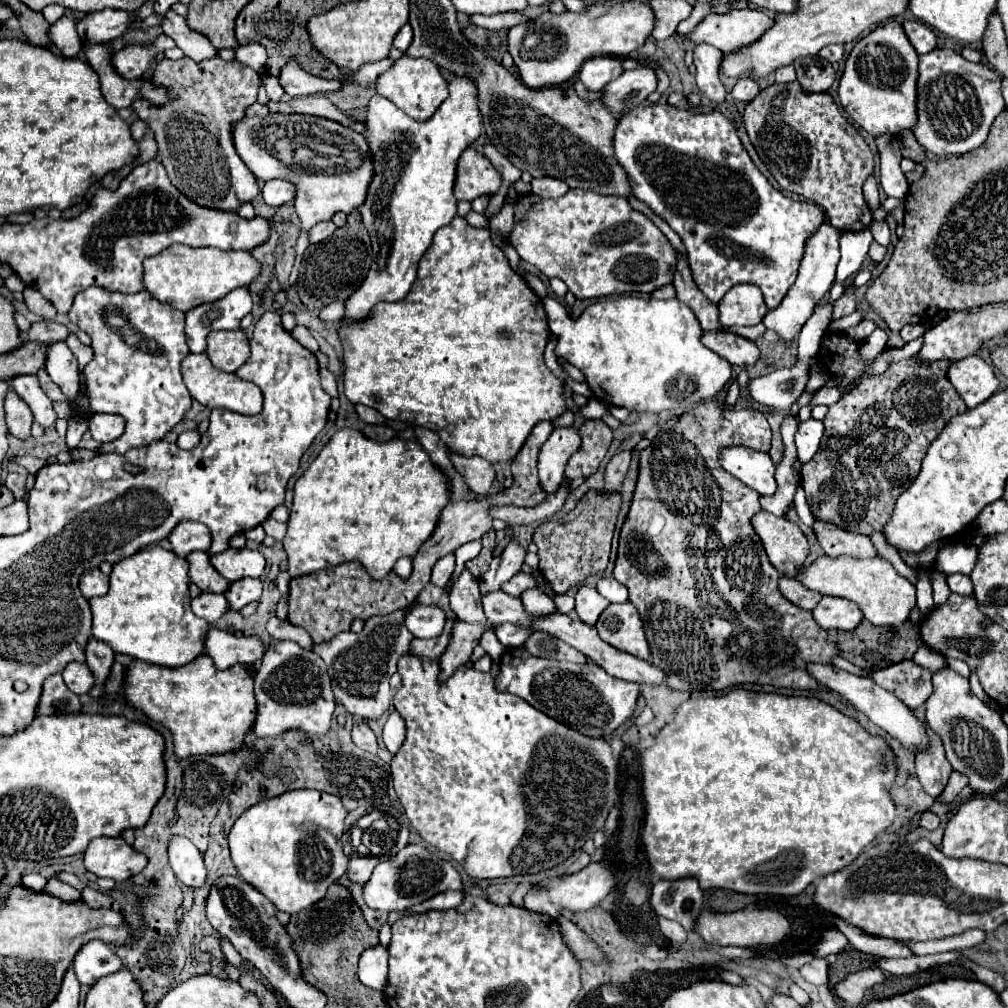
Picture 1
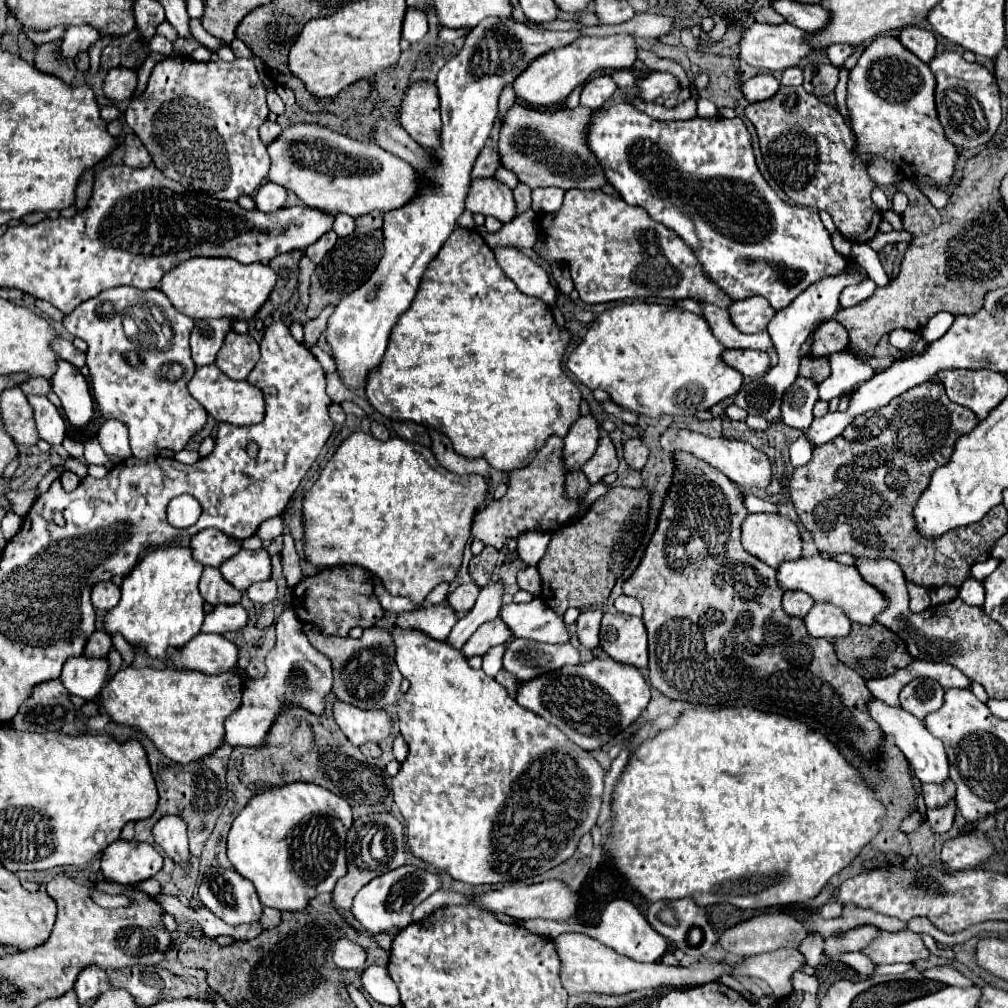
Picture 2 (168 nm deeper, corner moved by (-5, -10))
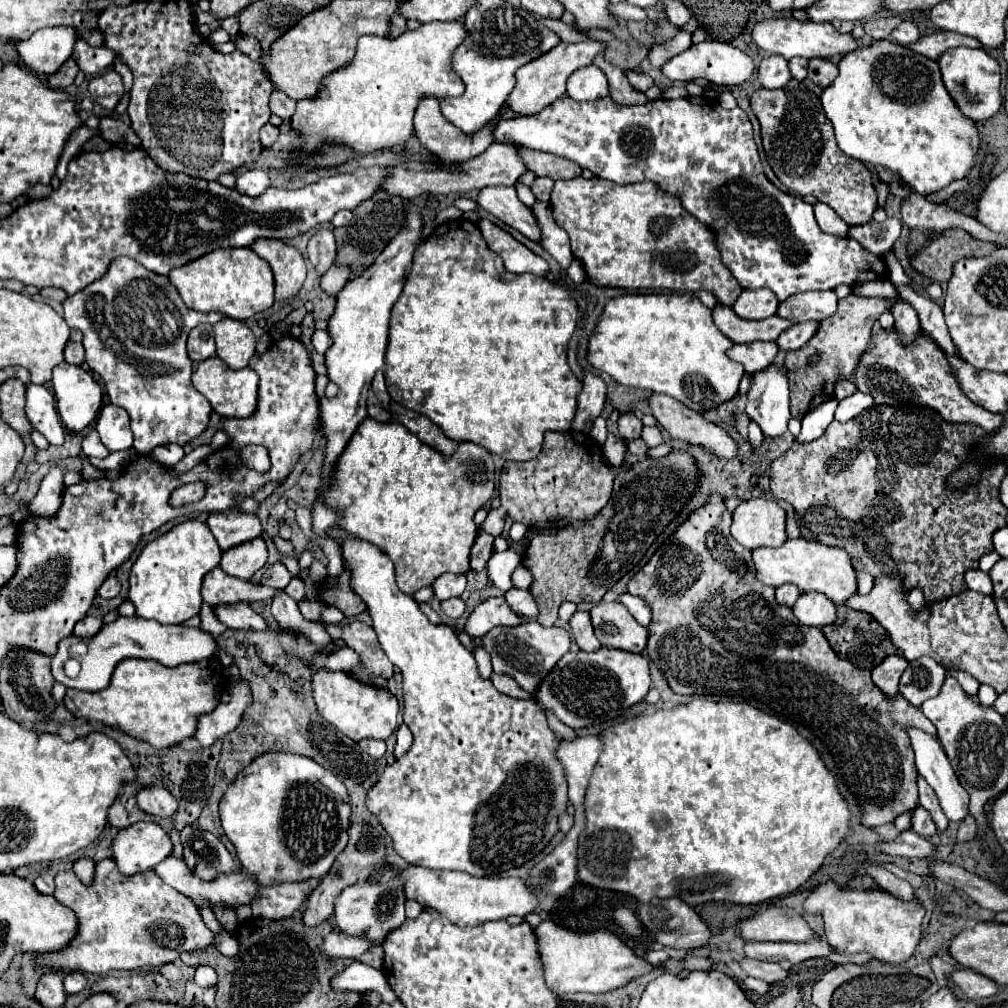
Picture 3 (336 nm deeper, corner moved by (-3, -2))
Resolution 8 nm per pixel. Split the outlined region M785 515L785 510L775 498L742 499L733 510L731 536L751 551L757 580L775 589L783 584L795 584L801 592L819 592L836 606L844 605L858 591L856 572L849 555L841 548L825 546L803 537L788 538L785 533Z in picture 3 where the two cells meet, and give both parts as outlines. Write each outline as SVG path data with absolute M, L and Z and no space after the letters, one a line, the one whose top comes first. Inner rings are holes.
M750 497L734 508L731 536L744 548L778 548L787 540L786 513L774 499Z
M799 537L787 538L778 548L760 547L750 551L757 580L775 589L783 584L795 584L801 592L824 594L836 606L844 605L858 591L855 569L849 555L841 548Z

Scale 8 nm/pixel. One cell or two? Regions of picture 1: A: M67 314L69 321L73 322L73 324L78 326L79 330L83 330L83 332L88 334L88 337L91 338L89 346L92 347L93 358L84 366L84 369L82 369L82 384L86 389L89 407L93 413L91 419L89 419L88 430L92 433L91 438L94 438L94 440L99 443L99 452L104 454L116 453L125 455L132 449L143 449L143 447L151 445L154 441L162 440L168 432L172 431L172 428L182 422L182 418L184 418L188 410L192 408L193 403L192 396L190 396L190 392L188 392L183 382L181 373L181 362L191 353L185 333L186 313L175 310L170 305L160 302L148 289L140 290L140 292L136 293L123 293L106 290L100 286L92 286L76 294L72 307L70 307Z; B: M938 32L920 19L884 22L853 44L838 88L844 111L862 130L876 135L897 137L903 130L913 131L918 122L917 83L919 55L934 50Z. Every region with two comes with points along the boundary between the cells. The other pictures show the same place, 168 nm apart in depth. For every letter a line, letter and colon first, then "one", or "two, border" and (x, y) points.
A: two, border (93, 413), (116, 413), (124, 419), (124, 428), (120, 435), (111, 441), (99, 445)
B: two, border (901, 23), (909, 43), (919, 54)

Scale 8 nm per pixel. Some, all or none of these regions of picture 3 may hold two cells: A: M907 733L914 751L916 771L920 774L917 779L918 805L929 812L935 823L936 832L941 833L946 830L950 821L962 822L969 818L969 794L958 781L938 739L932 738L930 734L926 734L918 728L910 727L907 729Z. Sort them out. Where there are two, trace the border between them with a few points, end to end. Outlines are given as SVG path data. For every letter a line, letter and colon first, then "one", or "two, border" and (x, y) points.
A: two, border (920, 774), (934, 791), (939, 806), (949, 821)

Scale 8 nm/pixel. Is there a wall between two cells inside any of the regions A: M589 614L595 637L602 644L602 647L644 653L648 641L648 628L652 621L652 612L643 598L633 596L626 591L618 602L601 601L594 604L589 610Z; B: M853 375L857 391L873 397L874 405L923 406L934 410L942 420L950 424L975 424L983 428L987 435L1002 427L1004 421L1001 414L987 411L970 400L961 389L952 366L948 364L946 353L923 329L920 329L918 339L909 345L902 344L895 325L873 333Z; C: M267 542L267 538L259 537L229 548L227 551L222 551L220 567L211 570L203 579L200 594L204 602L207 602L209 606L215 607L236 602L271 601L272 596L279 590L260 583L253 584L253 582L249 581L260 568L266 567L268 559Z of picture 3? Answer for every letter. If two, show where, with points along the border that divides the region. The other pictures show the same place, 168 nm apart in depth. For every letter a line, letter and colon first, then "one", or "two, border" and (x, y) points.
A: two, border (618, 602), (620, 601), (630, 615), (647, 629)
B: one
C: two, border (220, 566), (230, 575), (248, 581)

